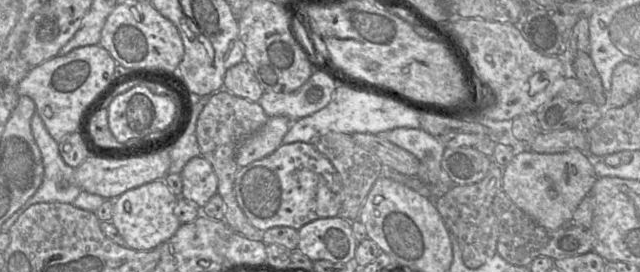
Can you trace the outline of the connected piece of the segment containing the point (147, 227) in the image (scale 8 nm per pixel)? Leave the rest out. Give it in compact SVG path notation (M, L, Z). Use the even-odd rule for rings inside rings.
M155 180L130 189L113 201L111 222L123 237L126 246L148 251L169 240L181 223L174 214L178 197L168 188L164 180Z

